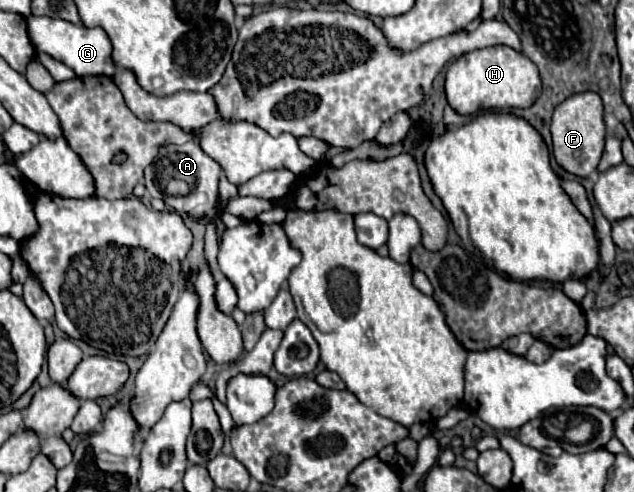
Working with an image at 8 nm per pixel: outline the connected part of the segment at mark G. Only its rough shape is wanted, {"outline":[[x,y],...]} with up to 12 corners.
{"outline":[[27,18],[35,50],[77,76],[113,76],[103,28]]}

